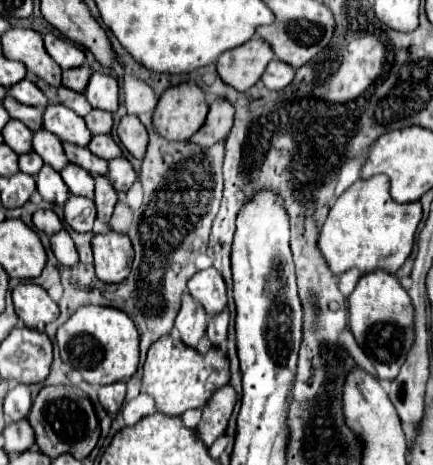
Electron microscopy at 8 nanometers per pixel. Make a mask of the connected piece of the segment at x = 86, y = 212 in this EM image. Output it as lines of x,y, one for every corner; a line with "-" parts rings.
70,196
64,204
64,220
68,226
72,226
76,232
90,232
94,224
96,212
94,212
94,202
86,200
82,196

